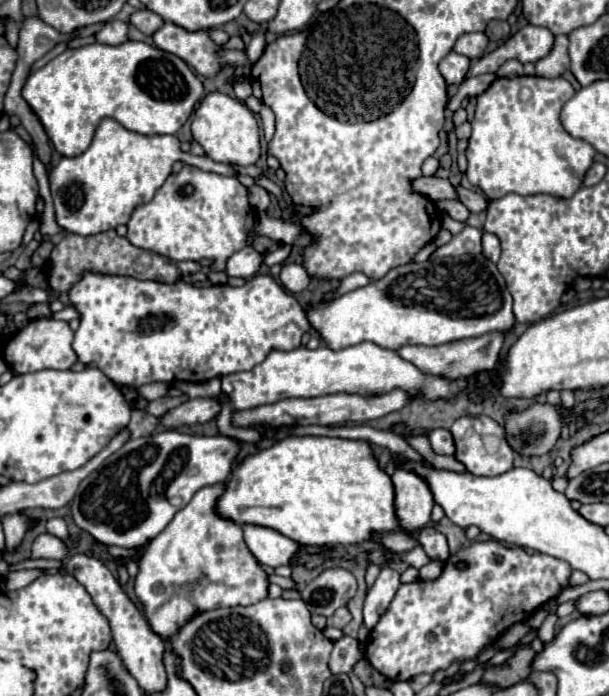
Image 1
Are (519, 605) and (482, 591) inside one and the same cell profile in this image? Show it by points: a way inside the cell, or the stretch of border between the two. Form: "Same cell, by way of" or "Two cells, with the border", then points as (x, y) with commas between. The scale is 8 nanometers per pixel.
Same cell, by way of (501, 600)

